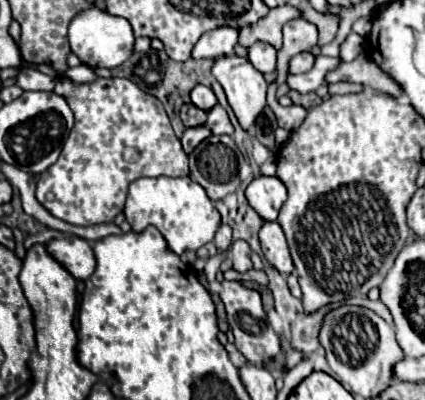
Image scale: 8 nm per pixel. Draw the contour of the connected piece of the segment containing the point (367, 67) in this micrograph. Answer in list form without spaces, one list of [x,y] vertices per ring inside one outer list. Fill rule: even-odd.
[[[361,53],[351,63],[341,61],[337,65],[337,69],[333,69],[325,75],[325,83],[337,83],[337,81],[361,83],[365,87],[371,87],[371,89],[391,95],[391,97],[401,95],[399,85],[391,83],[391,79],[387,79],[387,75],[383,75],[383,71],[379,71],[379,67],[375,67],[375,63],[371,63],[371,59],[367,59],[365,53]]]

